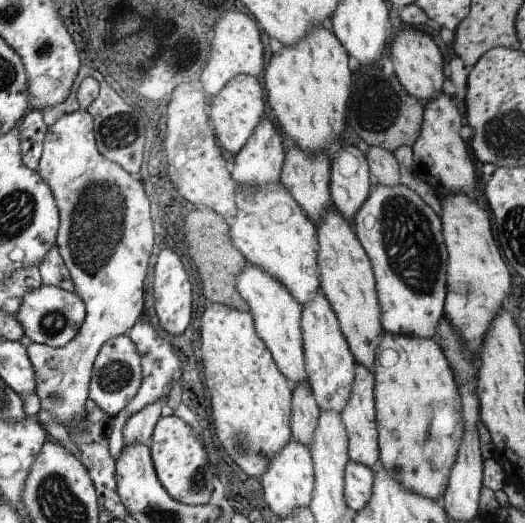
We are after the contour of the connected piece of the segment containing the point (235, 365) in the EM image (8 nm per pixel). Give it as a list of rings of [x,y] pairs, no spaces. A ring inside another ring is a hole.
[[[216,301],[201,318],[204,386],[210,395],[214,429],[224,451],[247,475],[260,479],[274,455],[288,445],[292,389],[265,340],[257,334],[249,311]]]

